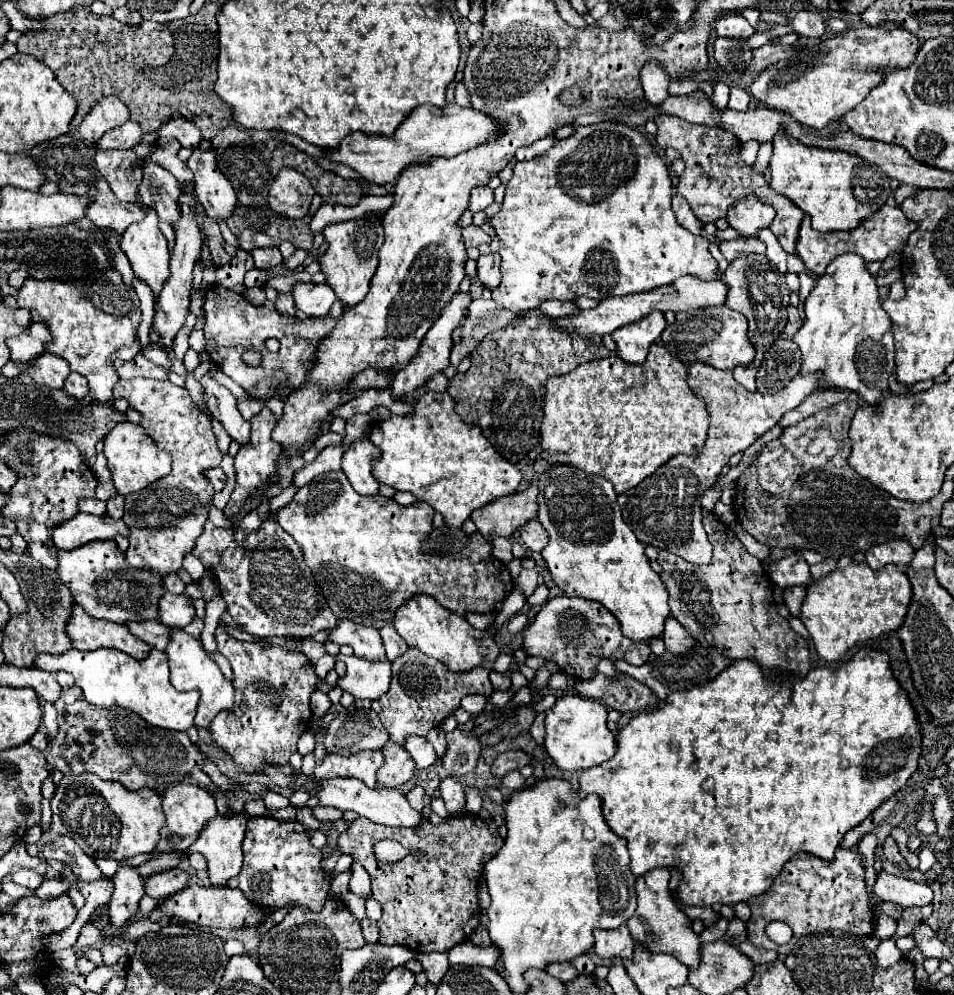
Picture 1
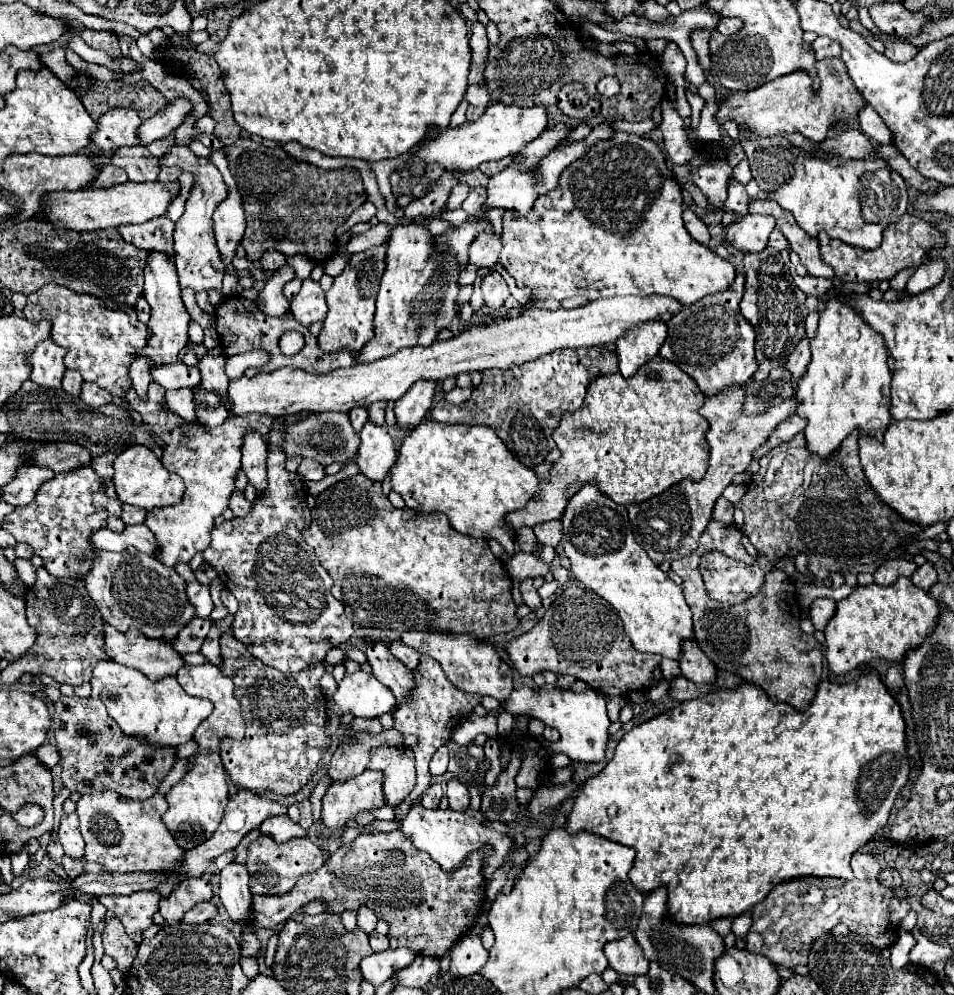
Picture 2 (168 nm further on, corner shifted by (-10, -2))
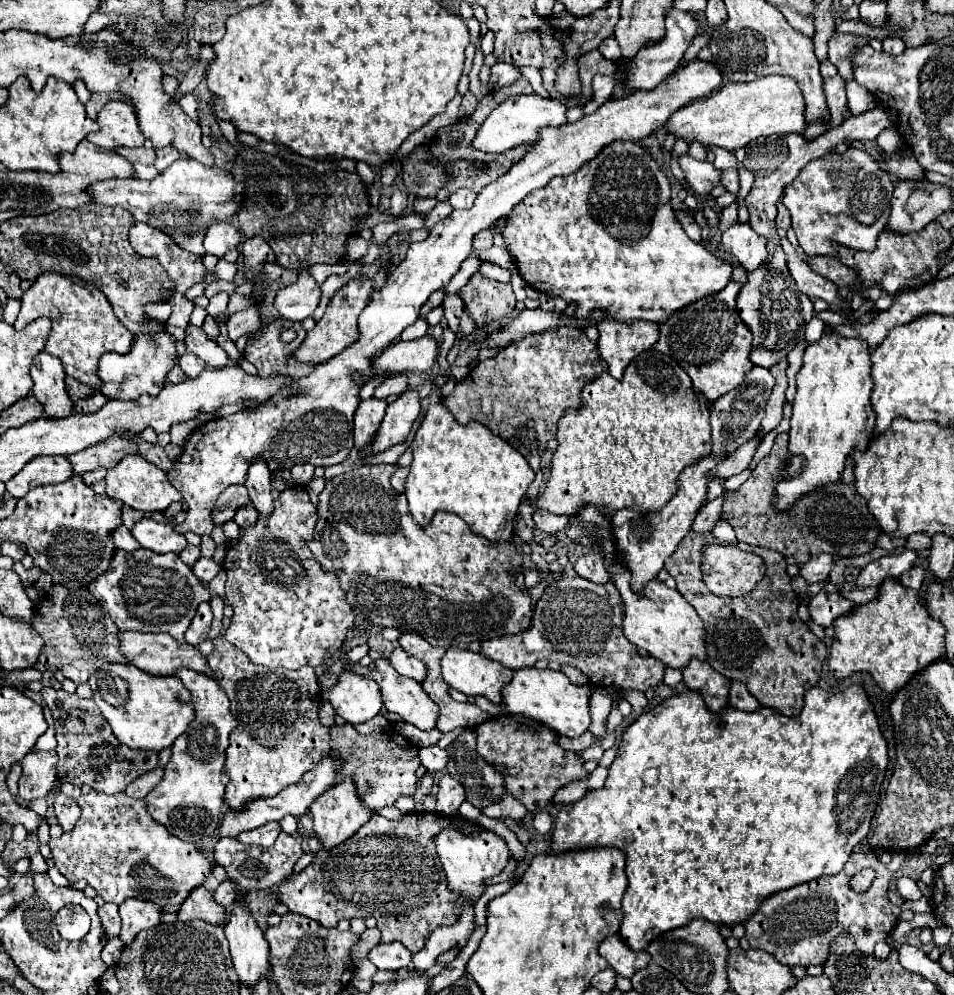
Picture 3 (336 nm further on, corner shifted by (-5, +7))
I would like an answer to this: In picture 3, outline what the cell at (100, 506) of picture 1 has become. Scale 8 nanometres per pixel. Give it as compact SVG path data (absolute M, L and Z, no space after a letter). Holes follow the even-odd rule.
M120 526L114 534L112 534L112 542L116 548L122 548L126 552L134 552L140 548L140 544L132 538L132 532L126 526Z

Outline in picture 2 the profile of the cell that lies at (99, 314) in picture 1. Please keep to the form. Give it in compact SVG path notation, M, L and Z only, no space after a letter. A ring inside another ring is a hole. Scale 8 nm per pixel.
M47 283L27 295L23 313L29 321L51 321L51 339L67 349L65 365L69 369L77 369L85 381L95 381L115 399L125 397L131 387L129 365L147 347L149 335L149 327L137 319L135 307L115 299L75 293L57 283Z

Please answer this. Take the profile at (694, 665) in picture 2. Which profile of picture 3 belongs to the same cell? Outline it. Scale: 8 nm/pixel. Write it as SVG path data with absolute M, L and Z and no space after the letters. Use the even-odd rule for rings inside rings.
M690 660L688 668L682 670L682 674L684 674L684 684L690 690L700 692L706 708L710 708L714 714L730 706L730 700L728 700L730 682L722 674L714 672L708 662Z

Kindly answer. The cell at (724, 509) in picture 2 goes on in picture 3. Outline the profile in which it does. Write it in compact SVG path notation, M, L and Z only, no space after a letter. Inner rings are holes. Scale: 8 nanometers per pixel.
M716 498L716 500L708 502L704 508L700 508L698 518L692 524L692 530L698 534L710 532L716 526L716 522L720 520L720 508L722 508L722 498Z

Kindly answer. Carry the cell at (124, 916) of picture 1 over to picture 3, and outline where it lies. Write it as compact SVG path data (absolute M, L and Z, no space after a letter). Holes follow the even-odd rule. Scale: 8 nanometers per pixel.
M128 898L126 904L120 906L120 916L122 916L120 940L128 944L136 938L138 932L152 930L160 924L162 908L154 906L152 902L138 902L134 898Z

